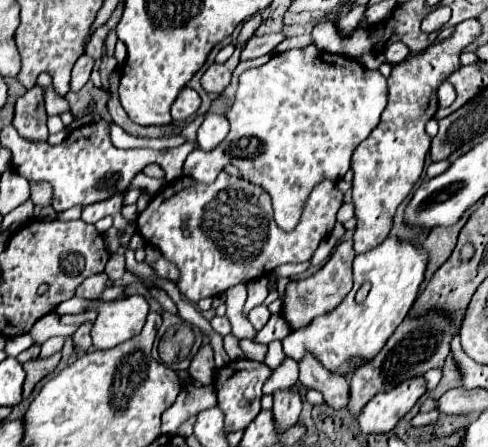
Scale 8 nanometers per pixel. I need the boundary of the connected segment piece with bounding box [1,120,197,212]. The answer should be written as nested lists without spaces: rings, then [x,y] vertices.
[[[99,120],[93,124],[85,124],[79,126],[77,130],[71,130],[67,134],[67,138],[57,144],[51,146],[47,142],[27,142],[25,138],[21,138],[17,134],[17,130],[13,126],[5,126],[1,130],[1,144],[7,146],[13,154],[13,170],[21,176],[25,176],[27,180],[47,180],[53,186],[53,208],[55,212],[67,210],[71,206],[77,204],[93,204],[99,200],[107,200],[117,192],[123,192],[129,182],[133,180],[135,174],[139,174],[143,170],[143,166],[157,162],[165,168],[169,182],[173,182],[175,178],[181,176],[181,166],[187,158],[187,154],[191,150],[195,150],[197,146],[187,142],[175,150],[171,150],[169,154],[157,152],[157,150],[119,150],[111,144],[109,140],[109,130],[107,130],[107,122]]]

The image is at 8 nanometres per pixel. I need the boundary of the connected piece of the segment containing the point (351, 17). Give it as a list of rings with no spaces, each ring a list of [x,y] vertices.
[[[366,5],[355,6],[351,12],[349,12],[349,14],[340,19],[337,22],[339,32],[341,32],[341,34],[352,34],[353,30],[359,24],[359,21],[361,20],[366,7]]]

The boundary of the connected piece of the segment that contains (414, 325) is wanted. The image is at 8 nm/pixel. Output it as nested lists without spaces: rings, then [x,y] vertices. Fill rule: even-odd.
[[[431,312],[427,316],[421,316],[421,318],[411,318],[407,316],[399,326],[397,330],[393,332],[393,336],[387,340],[385,348],[365,366],[357,368],[351,376],[351,392],[349,392],[349,404],[347,404],[347,410],[351,412],[353,418],[357,418],[363,410],[363,406],[379,392],[387,392],[387,390],[393,390],[399,382],[403,380],[409,380],[409,378],[417,378],[417,376],[423,376],[425,374],[425,380],[427,380],[427,390],[433,390],[438,385],[436,393],[443,394],[447,390],[455,387],[462,386],[461,374],[455,365],[453,355],[449,354],[449,342],[455,334],[455,326],[449,322],[449,318],[441,312]],[[443,362],[444,365],[443,365]],[[431,368],[442,368],[441,370],[431,370]],[[439,380],[440,383],[439,383]]]

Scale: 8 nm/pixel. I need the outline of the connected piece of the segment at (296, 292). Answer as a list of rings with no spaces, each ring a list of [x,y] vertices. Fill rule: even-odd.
[[[345,240],[335,248],[331,258],[327,260],[327,264],[319,272],[315,272],[313,276],[309,276],[305,280],[295,280],[295,282],[291,282],[287,286],[287,298],[283,302],[283,318],[291,324],[293,330],[309,324],[315,316],[321,316],[321,314],[333,310],[343,300],[343,296],[353,286],[353,278],[351,278],[351,262],[353,262],[353,258],[355,258],[353,242]]]

